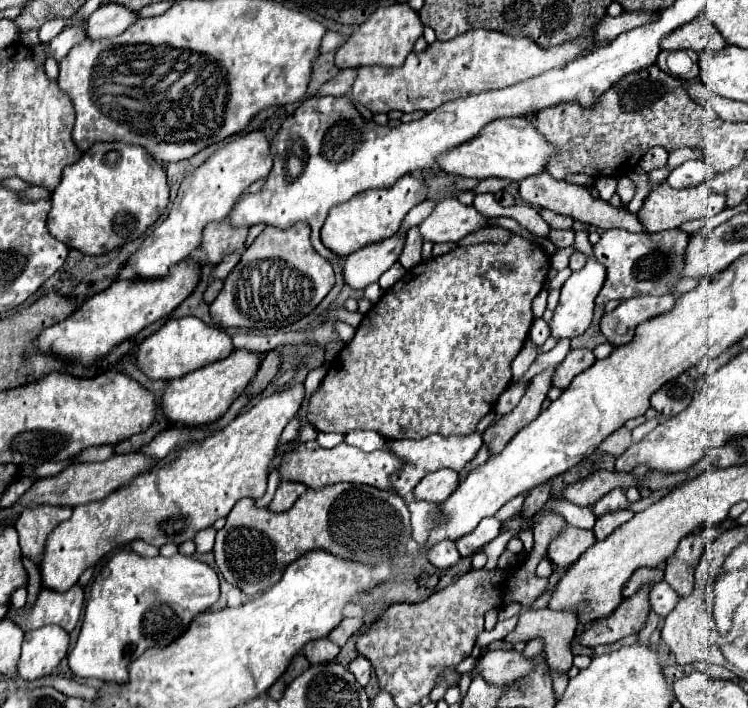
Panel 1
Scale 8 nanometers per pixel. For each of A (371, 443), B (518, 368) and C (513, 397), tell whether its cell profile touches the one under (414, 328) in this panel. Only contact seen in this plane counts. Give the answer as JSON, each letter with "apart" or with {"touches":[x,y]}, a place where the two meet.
{"A":{"touches":[367,429]},"B":{"touches":[514,358]},"C":{"touches":[499,396]}}

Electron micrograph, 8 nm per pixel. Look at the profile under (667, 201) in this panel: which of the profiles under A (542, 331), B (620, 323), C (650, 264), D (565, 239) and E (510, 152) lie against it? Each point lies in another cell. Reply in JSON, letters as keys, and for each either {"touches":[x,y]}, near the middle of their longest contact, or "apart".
{"A":"apart","B":"apart","C":{"touches":[662,230]},"D":"apart","E":"apart"}

